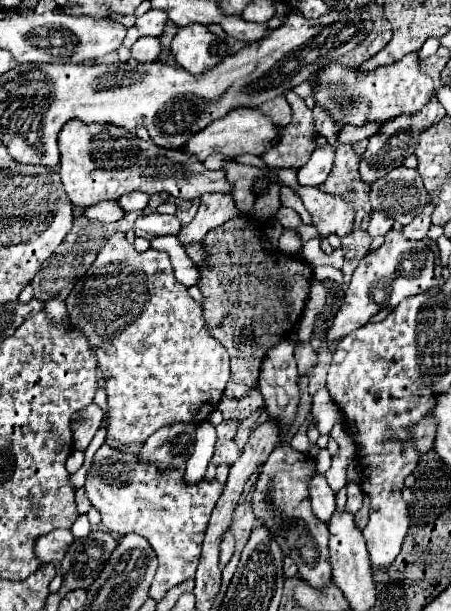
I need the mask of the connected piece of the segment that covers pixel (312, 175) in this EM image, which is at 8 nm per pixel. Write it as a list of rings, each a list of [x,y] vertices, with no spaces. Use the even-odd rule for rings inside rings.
[[[338,144],[318,148],[310,156],[308,164],[298,170],[298,184],[302,184],[302,186],[320,186],[328,178],[330,170],[332,170],[336,148],[338,148]]]

